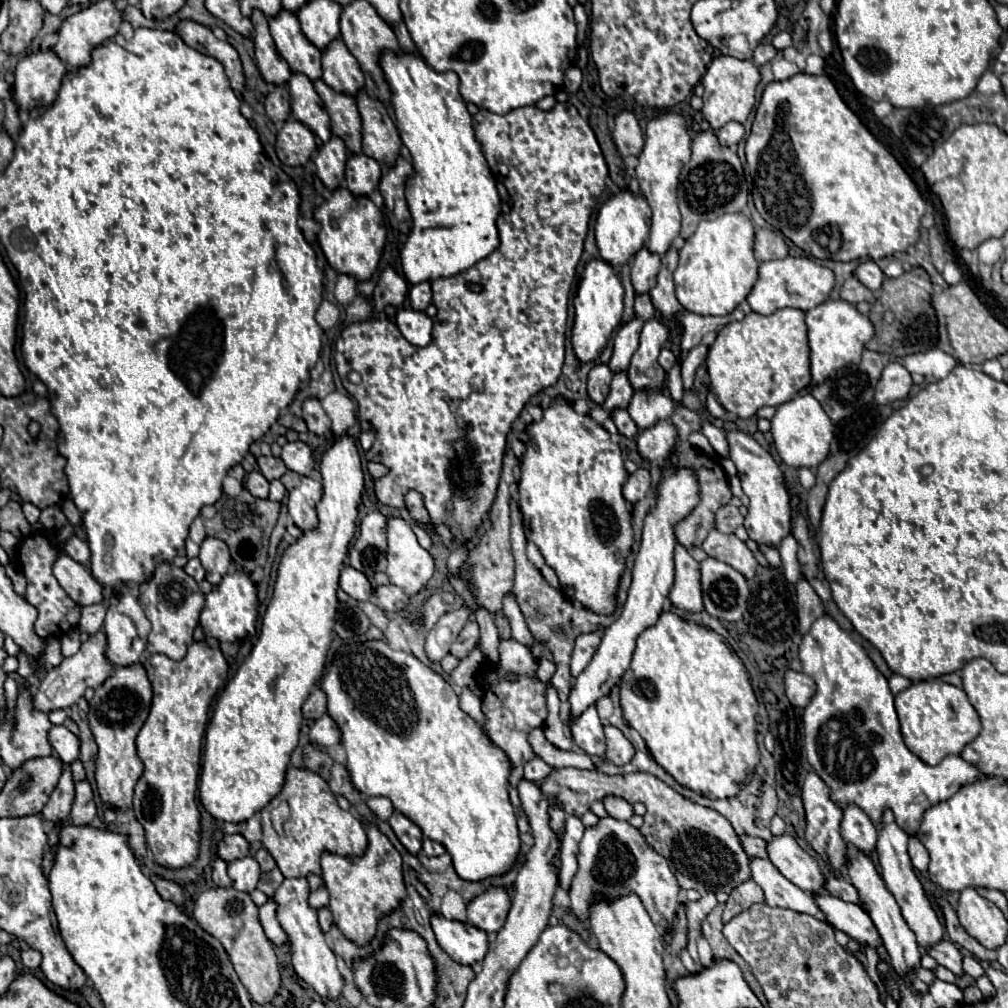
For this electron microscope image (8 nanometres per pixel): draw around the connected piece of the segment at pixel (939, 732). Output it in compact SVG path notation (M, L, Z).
M921 681L895 695L895 709L901 723L905 745L927 765L937 765L947 755L959 755L961 749L981 731L979 715L963 689L943 681Z

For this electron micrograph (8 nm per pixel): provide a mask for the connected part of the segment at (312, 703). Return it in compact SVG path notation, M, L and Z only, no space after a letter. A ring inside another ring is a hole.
M315 687L313 693L309 695L309 699L303 705L303 717L305 719L319 719L319 717L325 715L325 711L327 711L325 693L319 687Z

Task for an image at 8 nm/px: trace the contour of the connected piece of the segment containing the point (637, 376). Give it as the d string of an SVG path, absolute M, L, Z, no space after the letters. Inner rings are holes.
M649 319L641 331L641 343L631 357L627 375L633 387L661 387L665 371L659 367L657 357L669 339L669 325L663 319Z

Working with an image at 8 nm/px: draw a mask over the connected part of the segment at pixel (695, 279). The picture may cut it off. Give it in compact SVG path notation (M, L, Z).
M741 213L721 215L715 221L703 221L699 223L697 231L685 241L685 245L679 249L679 267L675 269L675 295L683 309L697 313L697 315L727 315L731 313L739 303L743 303L753 289L753 283L757 281L757 269L759 263L753 255L753 223Z

